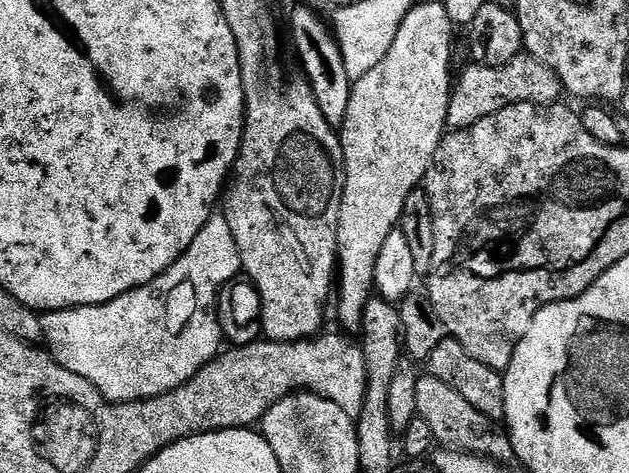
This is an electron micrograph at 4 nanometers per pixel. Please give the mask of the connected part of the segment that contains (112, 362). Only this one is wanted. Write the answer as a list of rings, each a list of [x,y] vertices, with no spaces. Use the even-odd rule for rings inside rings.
[[[212,214],[205,222],[205,226],[197,234],[197,238],[187,247],[186,252],[180,256],[178,262],[167,272],[154,280],[152,284],[146,284],[144,288],[135,288],[132,292],[126,292],[124,296],[118,296],[115,300],[110,300],[108,304],[98,304],[88,308],[66,308],[60,312],[44,312],[43,317],[43,340],[46,351],[65,370],[73,370],[73,374],[81,374],[91,385],[97,389],[102,396],[112,402],[134,402],[137,400],[152,400],[155,396],[165,396],[175,388],[180,388],[186,380],[191,380],[199,373],[203,367],[214,360],[221,351],[224,343],[223,332],[219,329],[219,289],[240,275],[241,265],[239,262],[239,251],[237,242],[233,242],[233,230],[229,230],[229,222],[221,214]]]

